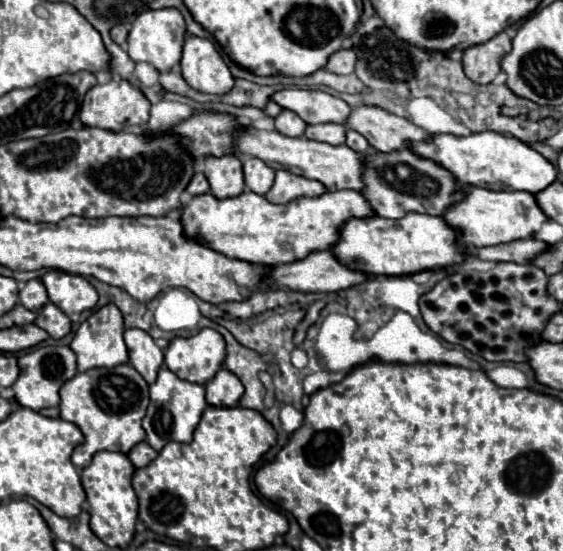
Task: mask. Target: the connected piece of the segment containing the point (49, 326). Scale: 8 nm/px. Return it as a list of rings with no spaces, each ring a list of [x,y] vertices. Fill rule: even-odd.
[[[45,304],[39,316],[35,318],[35,324],[43,328],[51,338],[59,340],[71,332],[71,320],[55,306],[55,304]]]

